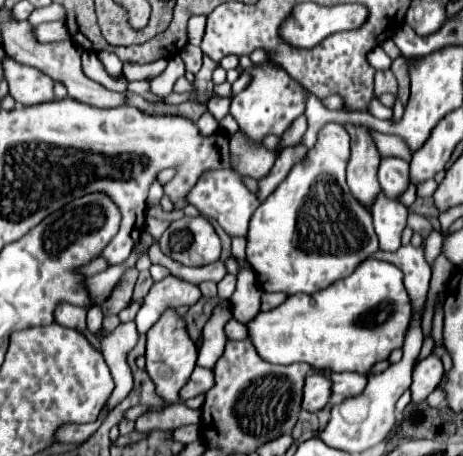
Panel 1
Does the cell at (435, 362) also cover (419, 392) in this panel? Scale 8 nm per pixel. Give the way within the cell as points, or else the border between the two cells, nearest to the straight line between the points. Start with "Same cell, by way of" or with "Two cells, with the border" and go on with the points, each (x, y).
Same cell, by way of (421, 371)

